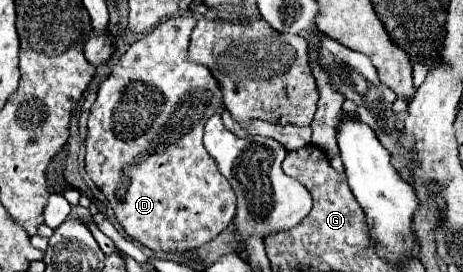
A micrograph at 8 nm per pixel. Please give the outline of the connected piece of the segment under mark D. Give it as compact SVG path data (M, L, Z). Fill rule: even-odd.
M176 16L170 18L162 24L158 24L148 36L136 40L134 44L128 46L128 50L120 56L120 60L116 62L116 66L112 68L110 76L100 84L98 88L98 98L90 108L90 116L88 116L88 136L86 136L86 172L90 176L90 180L104 192L104 196L108 198L118 224L124 228L124 232L134 238L136 242L140 242L142 246L150 248L152 252L166 252L166 254L188 254L190 250L214 240L234 218L236 214L236 194L230 186L230 182L220 174L218 166L212 164L210 154L204 150L204 122L208 122L208 118L212 114L220 114L224 110L222 104L222 92L218 88L218 82L214 80L214 76L210 72L202 72L204 68L200 64L190 64L186 60L188 54L188 40L190 40L190 32L196 26L196 18L194 16Z

